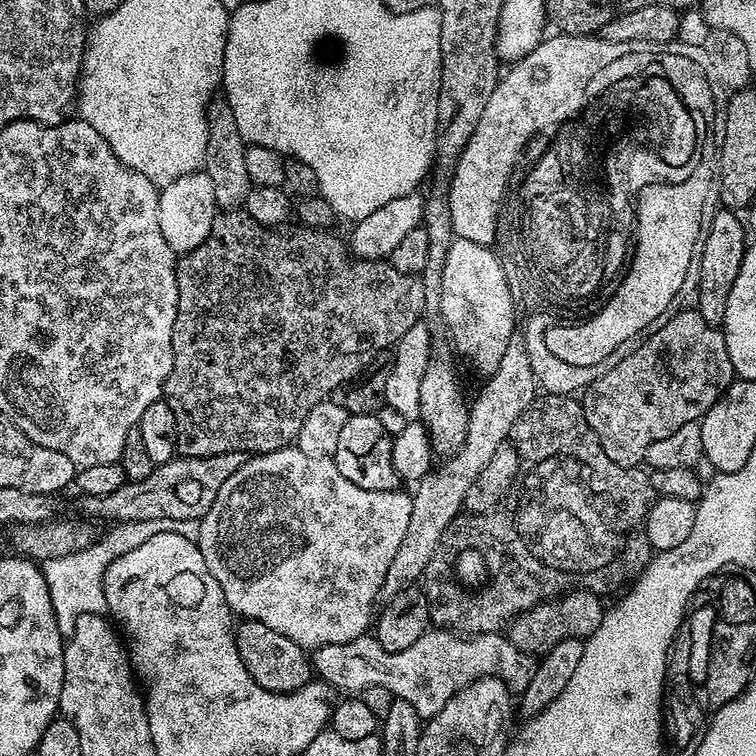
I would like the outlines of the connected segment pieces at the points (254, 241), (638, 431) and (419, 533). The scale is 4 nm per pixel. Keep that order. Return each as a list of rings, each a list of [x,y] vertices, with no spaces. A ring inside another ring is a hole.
[[[220,210],[217,211],[213,220],[213,228],[209,232],[209,236],[196,249],[183,253],[176,262],[176,277],[178,278],[178,314],[174,318],[174,366],[170,370],[170,374],[164,383],[163,399],[168,401],[170,410],[174,410],[174,420],[176,422],[176,451],[180,456],[193,456],[194,458],[202,458],[203,456],[213,456],[214,454],[226,454],[227,452],[242,452],[245,454],[259,454],[261,452],[273,452],[279,448],[287,448],[293,443],[298,434],[298,430],[302,430],[302,422],[306,422],[306,414],[310,414],[310,410],[314,410],[314,406],[318,406],[318,402],[329,399],[332,393],[340,384],[353,380],[364,365],[372,361],[372,357],[387,353],[389,349],[396,345],[402,338],[402,334],[406,334],[406,330],[410,330],[410,326],[421,323],[424,316],[424,281],[420,276],[411,276],[410,274],[402,274],[398,270],[394,270],[394,266],[387,259],[382,260],[361,260],[352,255],[349,245],[344,244],[335,235],[332,230],[321,230],[319,228],[305,228],[303,226],[281,226],[279,228],[267,228],[262,222],[258,222],[252,217],[251,212],[247,210]]]
[[[688,306],[675,312],[670,322],[646,338],[634,354],[585,388],[584,417],[606,450],[606,458],[623,468],[634,468],[645,463],[646,450],[654,442],[674,434],[678,426],[699,422],[733,379],[723,331]]]
[[[513,335],[510,346],[506,346],[506,354],[502,354],[498,370],[483,383],[476,401],[471,401],[468,410],[466,442],[462,442],[460,449],[441,463],[444,464],[441,468],[433,467],[415,485],[410,526],[406,526],[406,535],[402,537],[402,546],[398,546],[394,553],[390,570],[386,570],[386,578],[380,587],[381,597],[396,596],[403,588],[413,587],[423,577],[430,562],[440,551],[446,526],[450,526],[455,516],[461,515],[466,490],[470,490],[482,466],[490,462],[494,450],[498,450],[498,446],[502,446],[511,437],[514,422],[518,422],[518,418],[522,418],[522,414],[526,414],[526,410],[538,398],[538,385],[523,335]]]

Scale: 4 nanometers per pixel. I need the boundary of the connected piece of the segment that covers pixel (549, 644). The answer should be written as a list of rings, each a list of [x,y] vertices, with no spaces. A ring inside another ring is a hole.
[[[573,590],[564,595],[535,604],[530,610],[521,612],[506,629],[508,641],[518,650],[529,654],[543,654],[566,638],[587,638],[602,622],[606,611],[600,605],[601,597],[587,590]]]

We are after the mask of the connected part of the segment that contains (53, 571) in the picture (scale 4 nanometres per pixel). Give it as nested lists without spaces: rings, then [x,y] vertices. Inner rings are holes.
[[[156,518],[143,522],[118,522],[109,528],[111,529],[102,538],[97,537],[86,549],[72,551],[62,558],[48,559],[41,565],[41,572],[50,590],[51,604],[54,606],[59,630],[66,638],[72,636],[74,624],[82,614],[105,615],[108,612],[104,580],[110,562],[148,542],[154,534],[171,531],[194,541],[199,541],[201,534],[201,524],[196,519]]]

